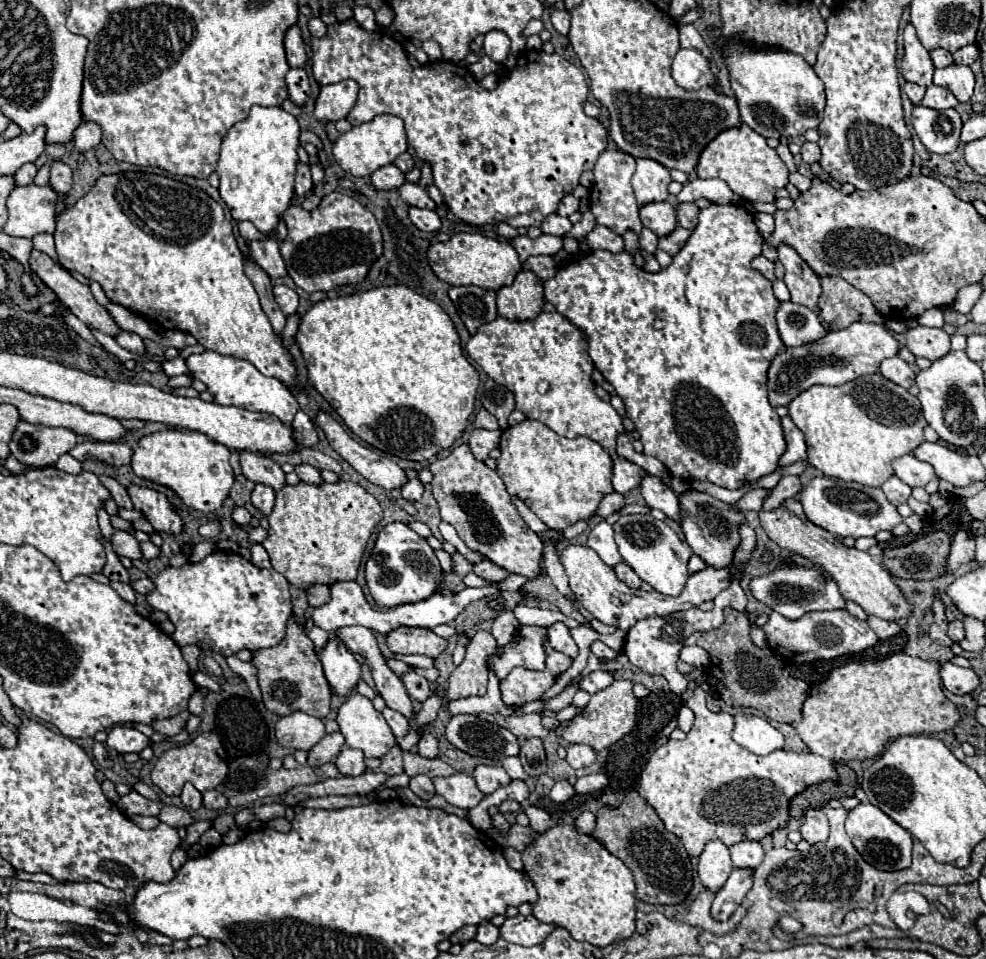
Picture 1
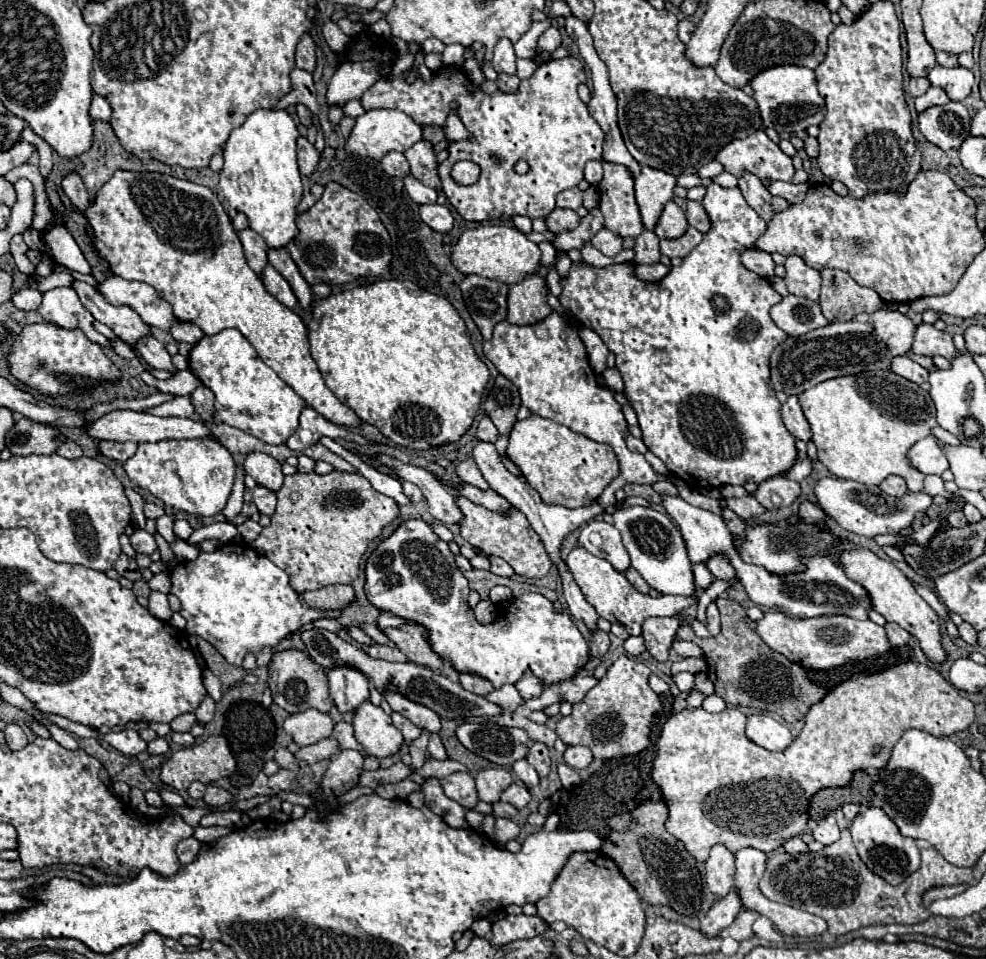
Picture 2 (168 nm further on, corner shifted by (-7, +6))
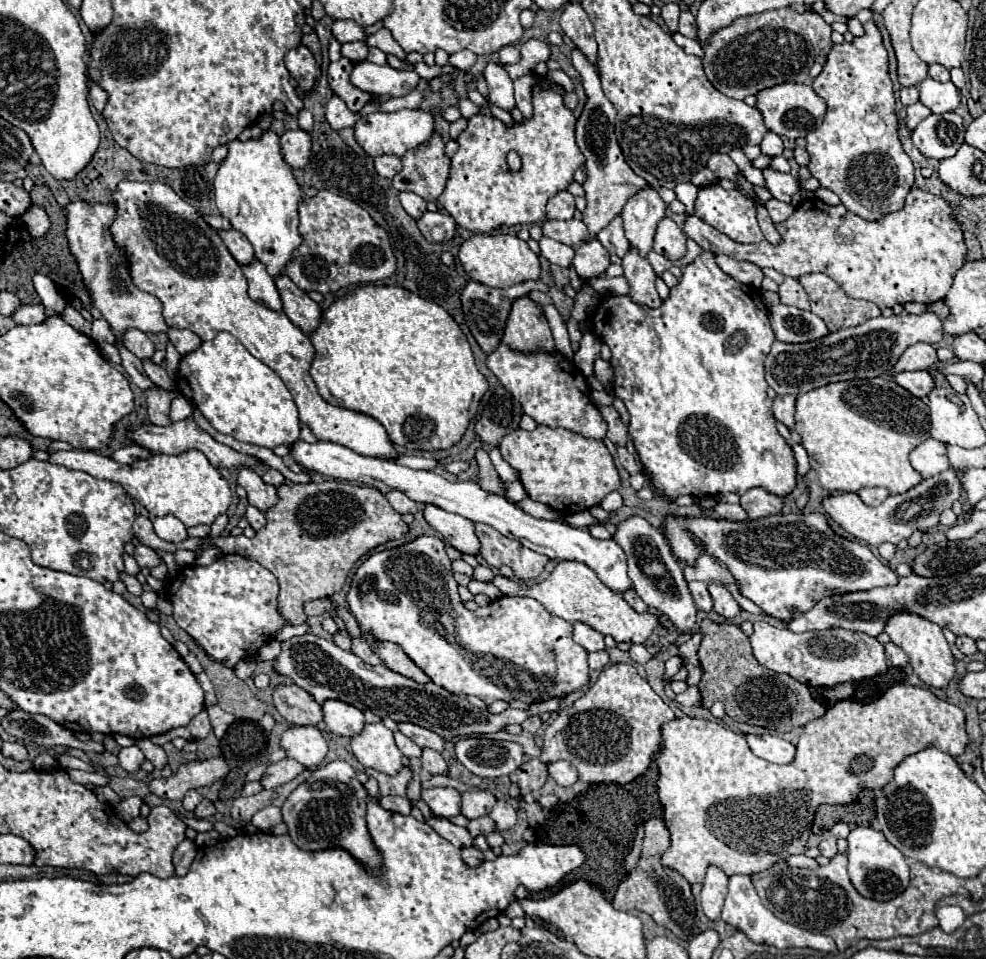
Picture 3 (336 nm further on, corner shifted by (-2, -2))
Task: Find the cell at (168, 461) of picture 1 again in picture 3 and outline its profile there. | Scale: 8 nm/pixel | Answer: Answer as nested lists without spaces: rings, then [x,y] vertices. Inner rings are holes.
[[[72,449],[72,451],[52,453],[50,463],[58,463],[68,469],[86,471],[98,479],[110,479],[114,483],[120,483],[130,497],[134,497],[140,505],[144,505],[148,509],[148,513],[152,517],[174,515],[186,527],[200,525],[200,523],[212,525],[218,515],[226,513],[230,499],[232,499],[232,491],[228,487],[228,481],[208,461],[208,457],[196,449],[190,449],[180,455],[160,455],[158,453],[148,459],[134,461],[132,465],[120,465],[110,457],[96,455],[94,451]]]

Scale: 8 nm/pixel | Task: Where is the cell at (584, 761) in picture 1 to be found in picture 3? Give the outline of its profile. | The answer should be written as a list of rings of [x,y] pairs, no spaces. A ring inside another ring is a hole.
[[[554,761],[548,765],[548,773],[554,777],[554,781],[562,787],[570,787],[578,781],[578,771],[568,761]]]

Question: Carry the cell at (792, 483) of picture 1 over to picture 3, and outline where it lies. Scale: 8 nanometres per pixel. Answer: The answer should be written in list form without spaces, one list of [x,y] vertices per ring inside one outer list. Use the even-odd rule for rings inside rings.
[[[756,487],[740,497],[740,505],[746,509],[750,519],[762,519],[780,513],[784,507],[784,499],[762,487]]]

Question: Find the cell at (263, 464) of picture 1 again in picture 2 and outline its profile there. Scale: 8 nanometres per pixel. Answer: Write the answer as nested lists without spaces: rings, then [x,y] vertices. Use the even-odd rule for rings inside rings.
[[[249,453],[243,465],[245,473],[251,475],[257,485],[269,489],[269,491],[279,491],[283,485],[283,473],[281,473],[281,463],[265,453]]]

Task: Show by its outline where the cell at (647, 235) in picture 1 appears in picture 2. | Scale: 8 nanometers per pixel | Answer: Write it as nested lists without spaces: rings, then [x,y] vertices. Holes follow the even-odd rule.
[[[643,231],[637,239],[635,239],[635,257],[633,263],[643,263],[643,265],[653,265],[659,263],[659,237],[653,231]]]

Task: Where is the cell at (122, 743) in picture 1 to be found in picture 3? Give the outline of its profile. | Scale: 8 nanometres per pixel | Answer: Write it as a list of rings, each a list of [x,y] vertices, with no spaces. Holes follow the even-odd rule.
[[[134,745],[134,747],[124,747],[124,749],[120,749],[118,759],[120,759],[122,769],[128,771],[128,773],[132,773],[132,771],[136,771],[136,769],[140,767],[140,763],[144,761],[144,753],[142,753],[136,745]]]

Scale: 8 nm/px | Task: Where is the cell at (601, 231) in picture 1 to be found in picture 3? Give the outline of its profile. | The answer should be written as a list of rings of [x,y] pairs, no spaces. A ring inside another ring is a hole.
[[[592,239],[576,247],[576,255],[572,263],[580,277],[594,277],[608,269],[610,253],[598,239]]]

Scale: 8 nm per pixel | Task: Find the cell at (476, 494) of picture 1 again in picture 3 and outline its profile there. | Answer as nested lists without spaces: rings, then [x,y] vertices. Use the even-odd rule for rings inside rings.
[[[476,523],[474,529],[476,529],[476,537],[480,539],[480,557],[490,567],[508,565],[520,581],[536,579],[544,571],[546,563],[550,561],[546,555],[526,549],[522,543],[504,537],[490,525]]]

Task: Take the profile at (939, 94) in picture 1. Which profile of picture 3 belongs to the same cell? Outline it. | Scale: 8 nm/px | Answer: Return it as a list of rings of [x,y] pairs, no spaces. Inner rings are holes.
[[[920,101],[918,103],[914,103],[914,105],[910,105],[910,107],[906,107],[906,125],[908,125],[908,129],[914,129],[922,119],[926,119],[928,115],[930,115],[930,109],[926,109],[926,105],[922,105]]]

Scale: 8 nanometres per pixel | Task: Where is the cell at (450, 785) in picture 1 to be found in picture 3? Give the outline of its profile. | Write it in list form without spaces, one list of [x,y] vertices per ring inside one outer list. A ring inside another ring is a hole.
[[[452,787],[422,789],[422,801],[426,801],[426,805],[436,815],[442,815],[442,817],[460,815],[460,793]]]

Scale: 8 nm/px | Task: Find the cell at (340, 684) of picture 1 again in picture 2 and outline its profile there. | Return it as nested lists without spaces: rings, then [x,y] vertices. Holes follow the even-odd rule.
[[[331,669],[327,671],[327,677],[329,693],[339,713],[355,711],[369,699],[369,683],[357,669]]]

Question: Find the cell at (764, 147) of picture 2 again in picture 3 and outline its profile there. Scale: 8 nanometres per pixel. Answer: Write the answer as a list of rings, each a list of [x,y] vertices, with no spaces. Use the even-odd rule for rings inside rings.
[[[772,167],[762,169],[762,173],[764,173],[764,179],[766,179],[766,187],[768,187],[768,191],[770,191],[772,197],[778,199],[778,201],[786,201],[786,203],[790,203],[792,195],[800,191],[800,185],[798,185],[798,181],[796,181],[792,175],[780,173],[780,171],[772,169]]]

